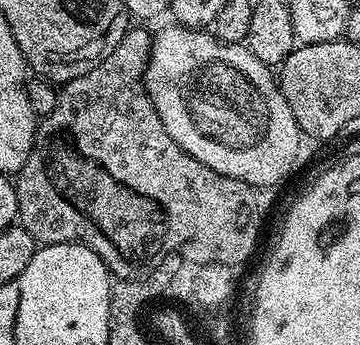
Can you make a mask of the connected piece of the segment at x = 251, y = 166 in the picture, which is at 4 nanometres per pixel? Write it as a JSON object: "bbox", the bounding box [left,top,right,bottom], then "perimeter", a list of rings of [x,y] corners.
{"bbox":[143,26,301,183],"perimeter":[[[172,26],[152,38],[147,67],[143,71],[143,87],[169,137],[173,137],[185,153],[197,157],[201,165],[209,165],[209,169],[225,177],[239,175],[255,183],[271,183],[272,180],[280,182],[280,176],[290,176],[292,169],[281,169],[279,165],[281,151],[277,151],[277,147],[301,147],[301,132],[272,68],[257,61],[245,45],[222,43],[203,29]]]}

